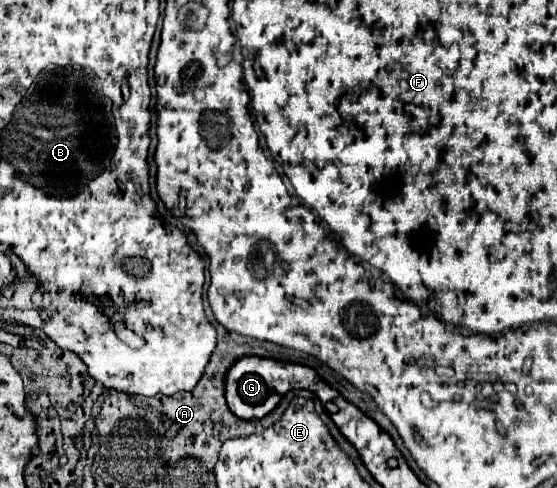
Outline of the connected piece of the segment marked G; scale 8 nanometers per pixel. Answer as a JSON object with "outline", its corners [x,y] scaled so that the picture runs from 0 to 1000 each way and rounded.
{"outline":[[[465,730],[425,734],[411,750],[411,762],[404,770],[404,816],[408,816],[411,840],[425,857],[436,857],[436,861],[479,852],[501,828],[504,811],[526,795],[551,795],[551,799],[573,807],[573,803],[583,803],[583,783],[555,750],[504,742],[504,738],[490,738],[490,734],[465,734]]]}

